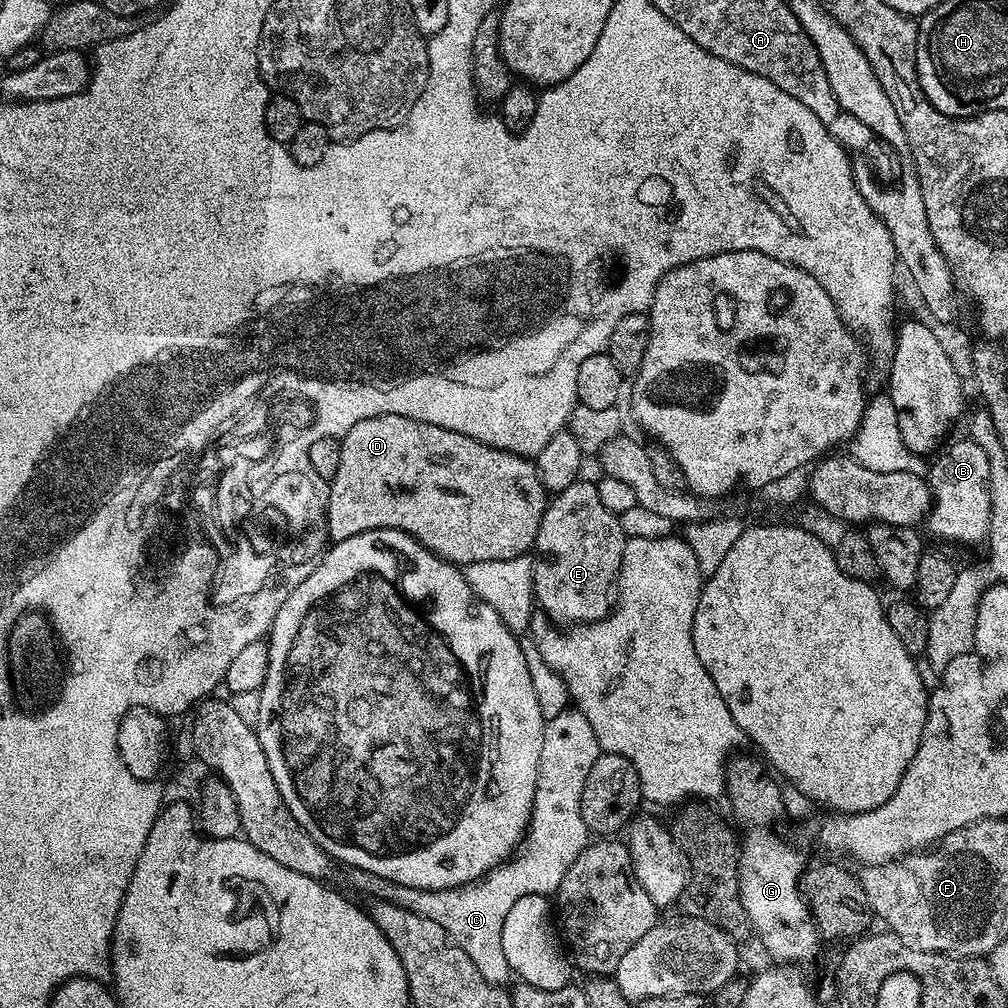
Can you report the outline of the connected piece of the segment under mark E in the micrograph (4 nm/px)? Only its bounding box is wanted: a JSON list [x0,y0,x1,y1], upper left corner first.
[533,478,625,626]

